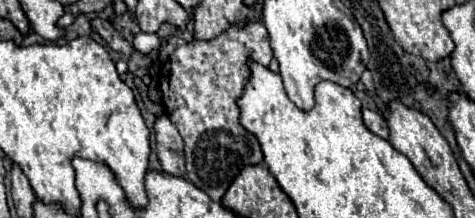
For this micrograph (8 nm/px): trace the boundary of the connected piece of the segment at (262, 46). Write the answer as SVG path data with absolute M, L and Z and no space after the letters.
M261 21L233 25L211 41L181 45L161 67L163 107L185 141L187 179L203 189L213 201L221 201L241 167L263 161L255 135L245 131L239 123L239 107L235 103L249 77L249 57L265 67L269 67L269 61L273 59L269 33Z

